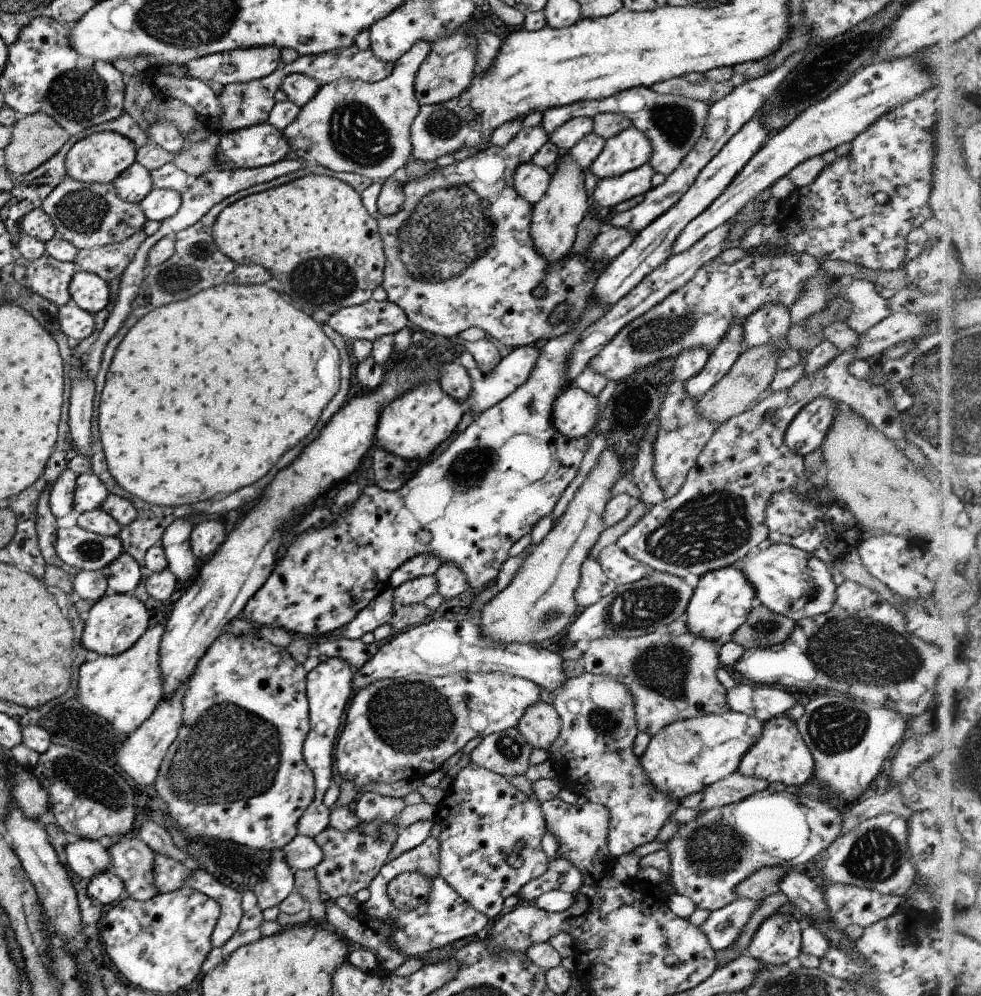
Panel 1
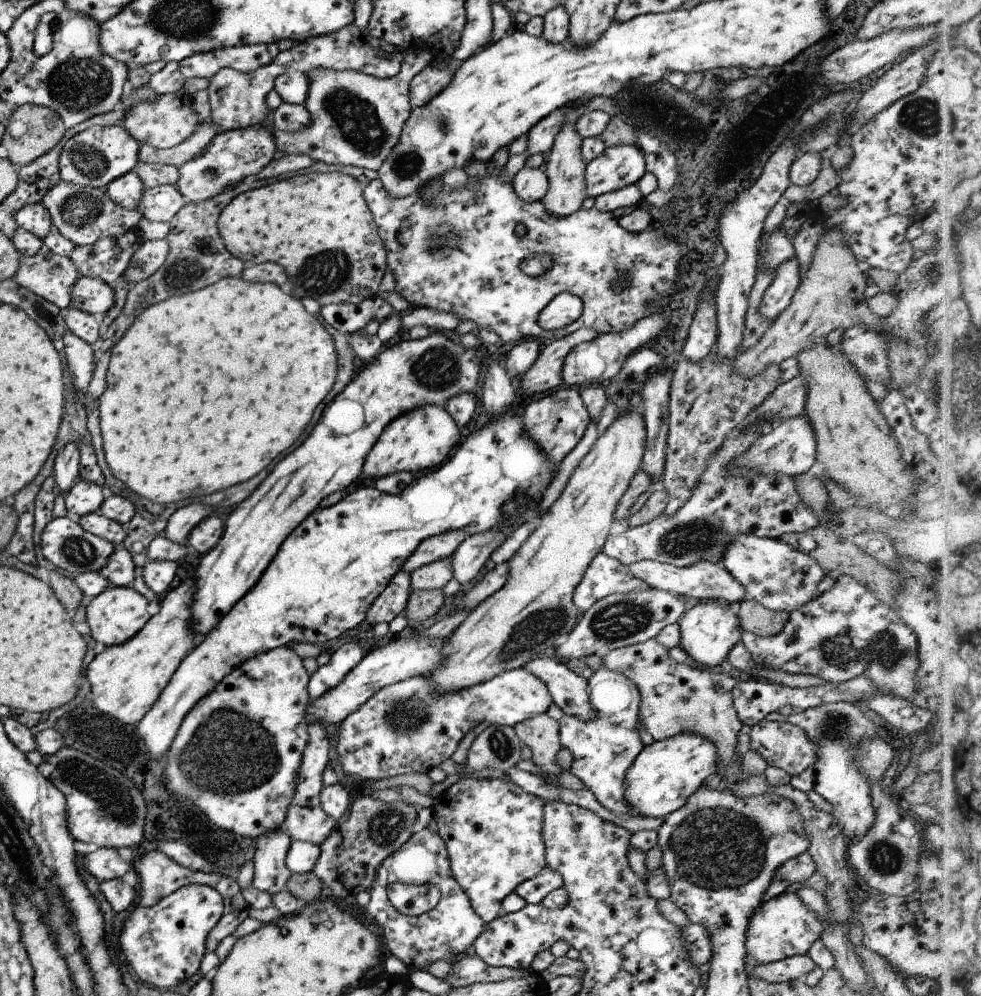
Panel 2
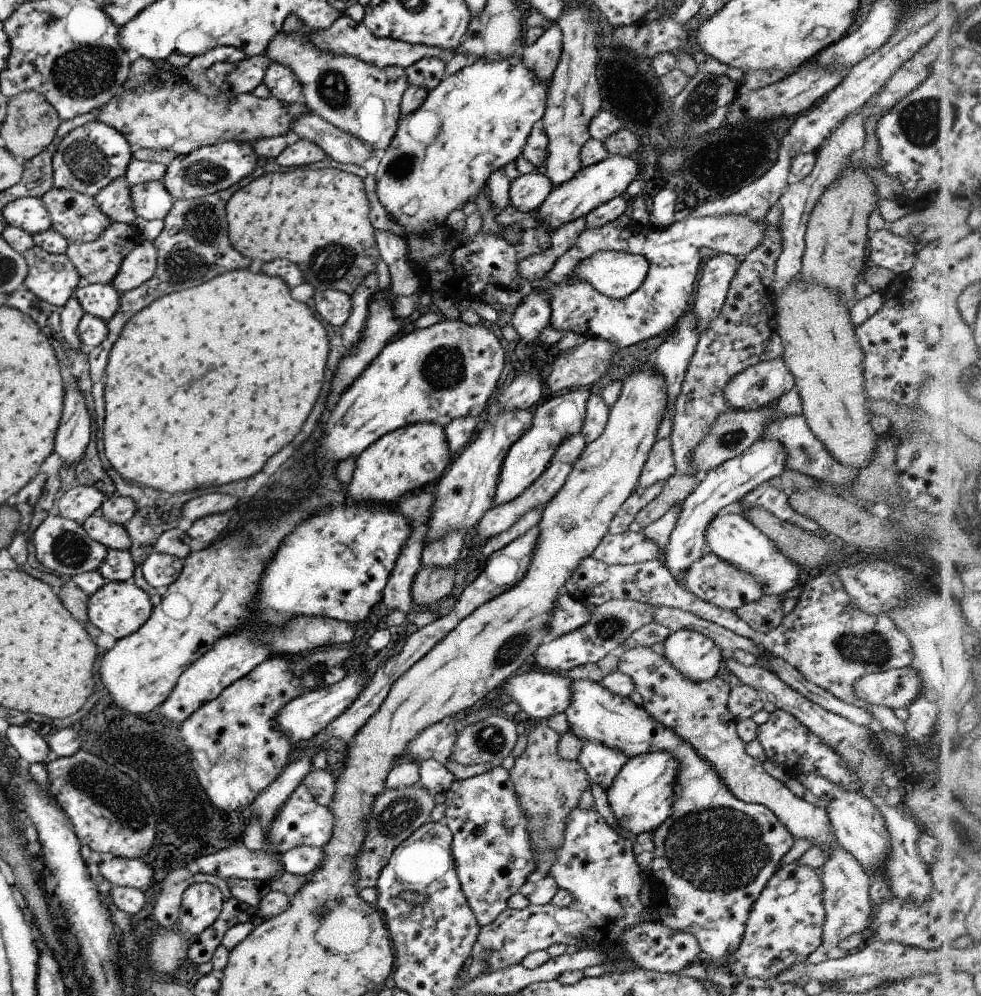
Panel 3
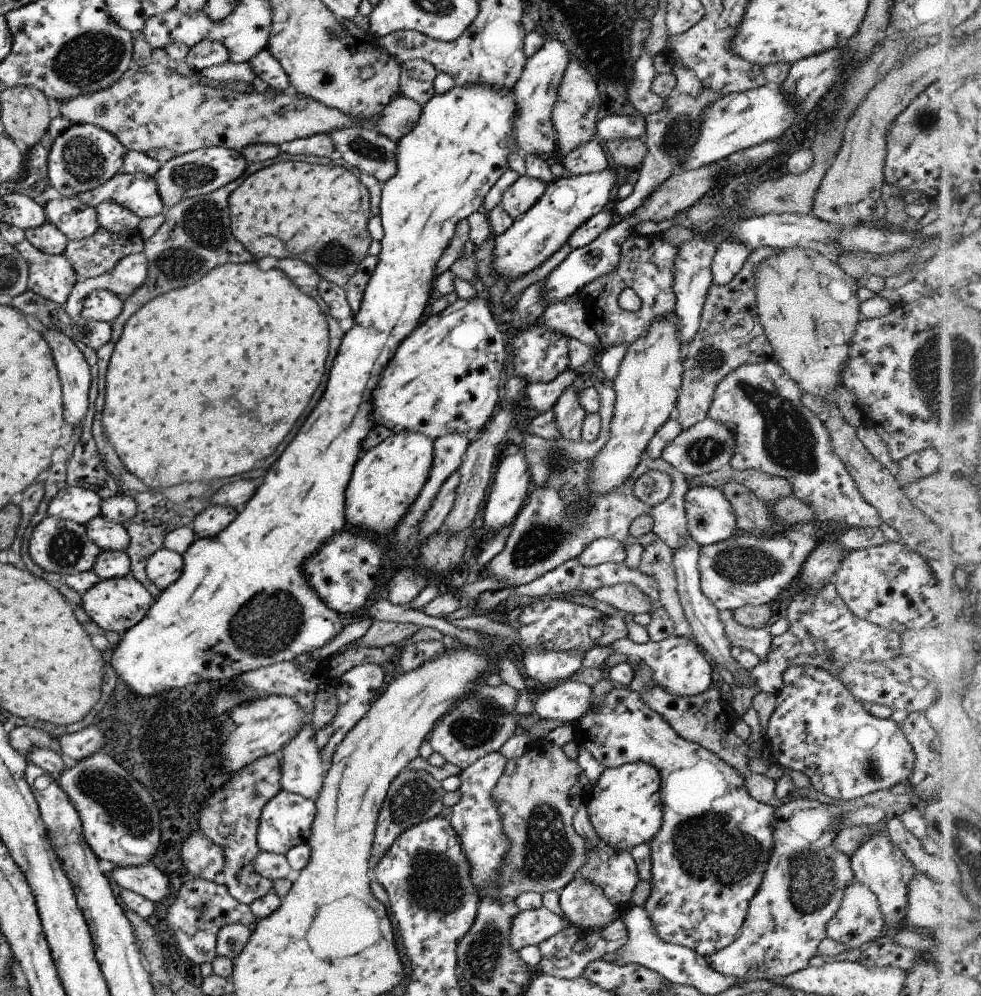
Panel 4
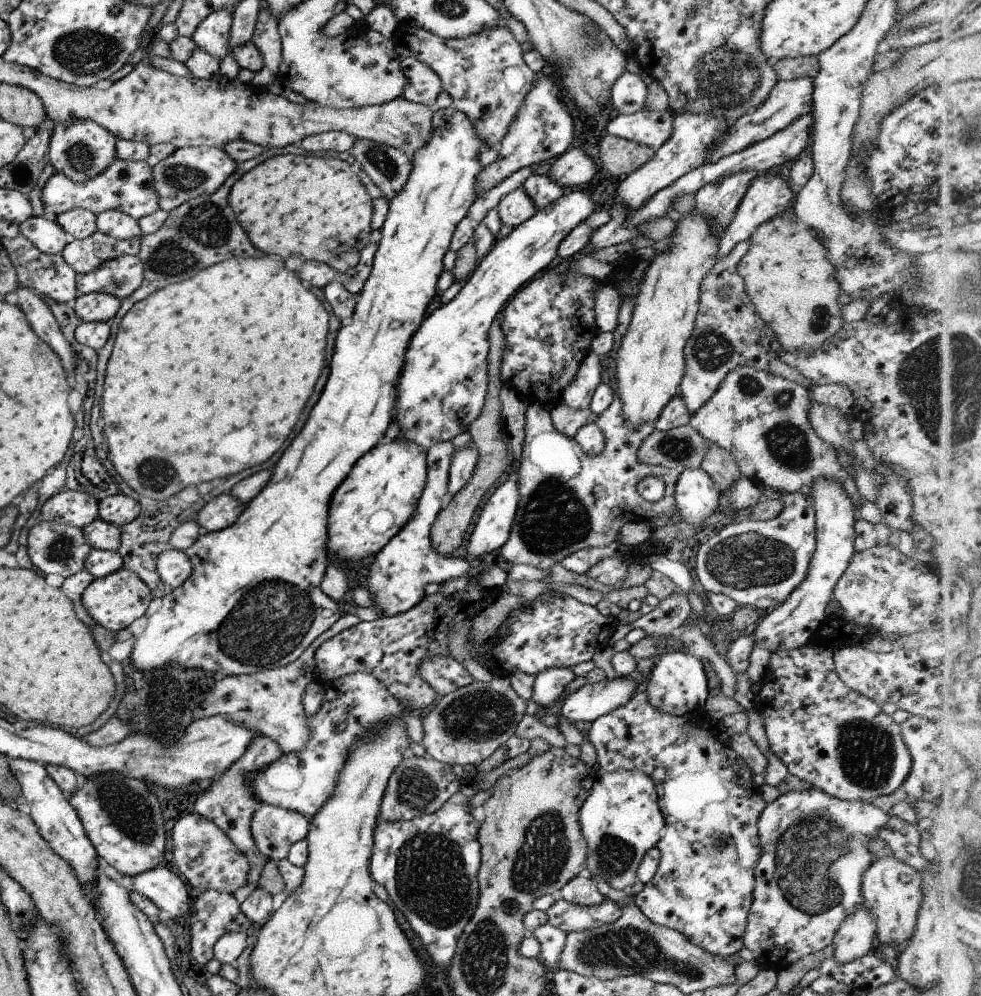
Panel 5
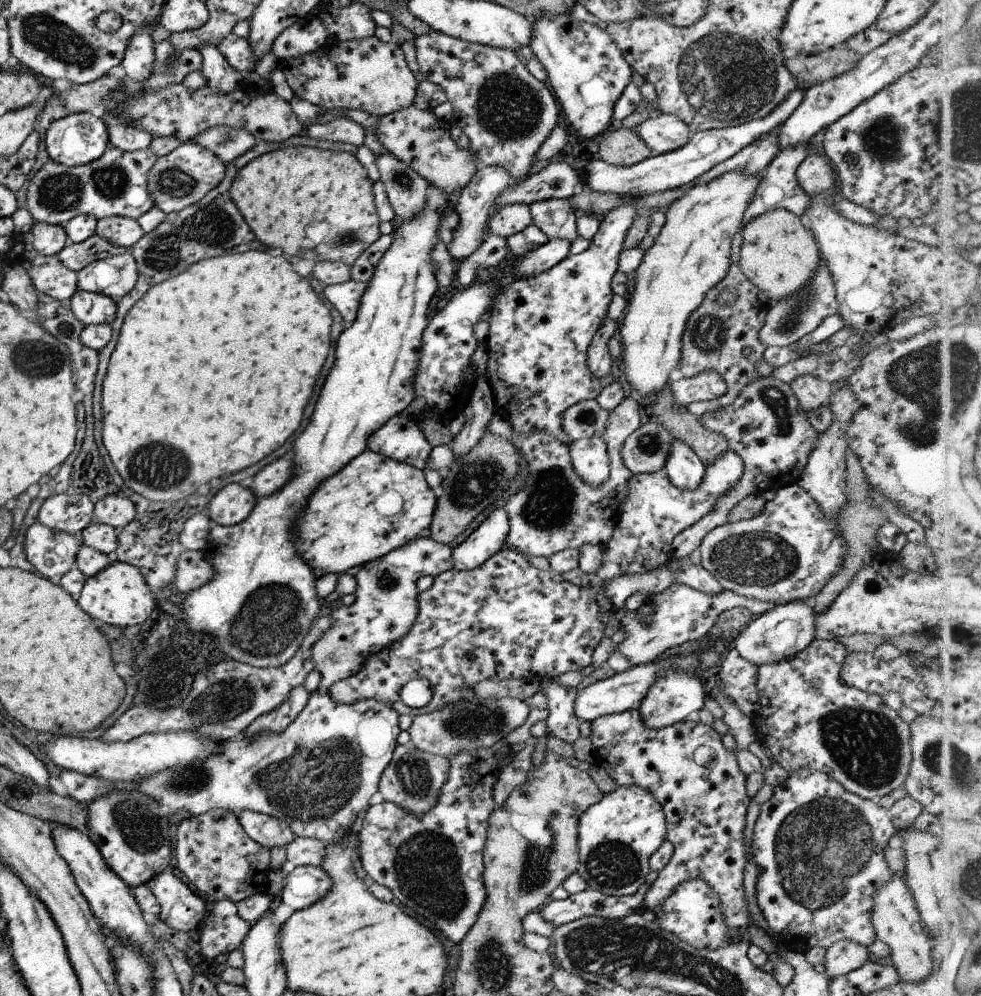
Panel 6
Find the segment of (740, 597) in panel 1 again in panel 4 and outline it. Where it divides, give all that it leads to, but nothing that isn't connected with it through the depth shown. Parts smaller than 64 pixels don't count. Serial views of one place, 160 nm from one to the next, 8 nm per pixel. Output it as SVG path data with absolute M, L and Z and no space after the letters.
M672 635L660 642L634 644L626 637L615 640L609 648L611 653L625 654L628 658L641 660L650 669L653 681L673 696L694 696L710 688L712 664L700 653L700 647L689 638Z

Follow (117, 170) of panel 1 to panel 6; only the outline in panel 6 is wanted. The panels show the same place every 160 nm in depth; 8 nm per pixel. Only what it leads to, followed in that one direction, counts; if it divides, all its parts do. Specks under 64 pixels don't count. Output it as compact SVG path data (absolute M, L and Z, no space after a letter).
M83 112L72 113L51 122L45 130L44 140L43 146L45 146L48 158L67 168L83 166L101 158L101 154L109 145L105 124L99 118Z

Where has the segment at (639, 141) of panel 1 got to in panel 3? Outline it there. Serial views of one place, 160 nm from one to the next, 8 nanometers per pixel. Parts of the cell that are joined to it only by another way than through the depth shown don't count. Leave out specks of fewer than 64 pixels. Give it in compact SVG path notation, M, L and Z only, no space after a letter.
M608 155L602 162L581 167L573 178L555 186L547 194L543 203L536 209L537 222L543 228L555 231L559 226L563 226L565 222L571 222L571 220L581 218L581 216L585 217L589 210L593 210L593 208L597 208L597 206L623 194L625 188L635 181L637 171L635 161L629 156Z

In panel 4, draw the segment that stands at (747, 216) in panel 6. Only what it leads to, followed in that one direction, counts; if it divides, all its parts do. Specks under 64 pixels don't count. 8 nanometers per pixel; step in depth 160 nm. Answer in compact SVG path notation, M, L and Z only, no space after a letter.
M718 242L710 263L711 284L725 286L747 260L748 250L739 242Z

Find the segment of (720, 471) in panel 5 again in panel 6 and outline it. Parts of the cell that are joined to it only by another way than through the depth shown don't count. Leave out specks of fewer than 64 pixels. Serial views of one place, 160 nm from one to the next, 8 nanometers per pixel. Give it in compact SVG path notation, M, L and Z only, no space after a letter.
M667 382L663 390L657 394L657 398L649 404L652 417L661 422L660 426L665 426L665 430L673 436L673 439L685 442L703 466L707 466L719 454L729 450L726 438L713 430L703 428L699 419L691 412L687 412L686 406L679 404L673 406L669 384L670 382Z

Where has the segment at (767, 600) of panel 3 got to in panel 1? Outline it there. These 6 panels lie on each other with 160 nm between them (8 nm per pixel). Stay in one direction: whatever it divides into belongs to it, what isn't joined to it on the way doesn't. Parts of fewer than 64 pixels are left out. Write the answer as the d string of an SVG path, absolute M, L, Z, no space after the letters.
M753 603L745 622L735 630L731 640L748 648L781 644L793 630L794 621L767 610L761 603Z

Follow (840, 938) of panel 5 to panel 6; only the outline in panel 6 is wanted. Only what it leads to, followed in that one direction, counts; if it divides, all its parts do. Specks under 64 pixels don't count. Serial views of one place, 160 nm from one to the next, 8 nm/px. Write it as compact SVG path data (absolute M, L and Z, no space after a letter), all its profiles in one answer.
M853 940L833 942L825 952L823 960L824 973L828 978L837 978L852 972L864 964L869 958L867 948L856 944Z

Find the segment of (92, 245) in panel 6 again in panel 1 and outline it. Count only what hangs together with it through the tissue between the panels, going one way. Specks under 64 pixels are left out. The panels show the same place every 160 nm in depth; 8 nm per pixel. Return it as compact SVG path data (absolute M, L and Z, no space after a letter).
M141 230L115 244L92 249L78 249L73 263L76 270L96 274L108 283L125 270L146 237Z

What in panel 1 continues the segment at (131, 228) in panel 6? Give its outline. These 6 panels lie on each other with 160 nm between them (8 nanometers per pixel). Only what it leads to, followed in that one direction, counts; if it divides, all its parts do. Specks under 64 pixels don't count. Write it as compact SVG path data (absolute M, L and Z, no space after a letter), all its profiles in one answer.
M131 163L117 178L112 180L117 196L128 203L137 203L152 189L147 169L139 163Z

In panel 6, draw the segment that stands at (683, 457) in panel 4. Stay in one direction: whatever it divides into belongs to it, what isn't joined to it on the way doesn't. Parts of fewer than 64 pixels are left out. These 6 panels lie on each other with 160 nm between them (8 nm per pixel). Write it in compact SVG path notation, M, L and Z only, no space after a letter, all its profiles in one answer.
M656 422L640 425L621 446L621 461L632 474L664 469L673 436Z

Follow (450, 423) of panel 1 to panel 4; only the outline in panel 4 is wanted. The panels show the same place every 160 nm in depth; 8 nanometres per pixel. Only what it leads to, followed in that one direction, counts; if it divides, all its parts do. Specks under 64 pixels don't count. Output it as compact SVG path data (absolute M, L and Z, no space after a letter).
M420 433L392 434L367 450L353 466L351 480L345 488L345 527L368 530L369 536L383 537L407 513L427 481L433 464L433 440Z

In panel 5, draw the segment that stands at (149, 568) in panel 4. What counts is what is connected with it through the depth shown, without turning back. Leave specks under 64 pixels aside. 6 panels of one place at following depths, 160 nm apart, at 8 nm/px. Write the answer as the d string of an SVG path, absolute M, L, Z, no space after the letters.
M167 548L156 558L155 568L163 584L173 589L191 574L191 561L184 551Z

